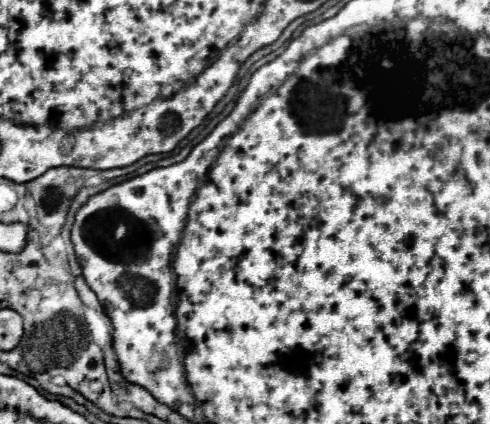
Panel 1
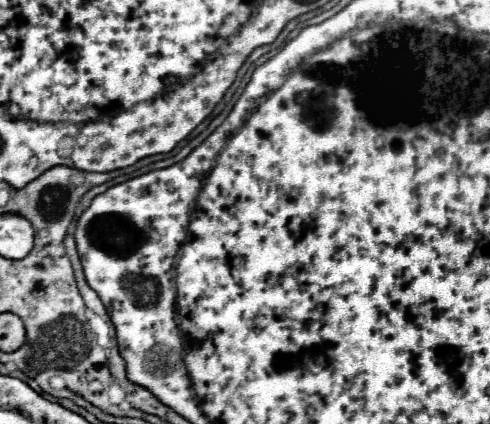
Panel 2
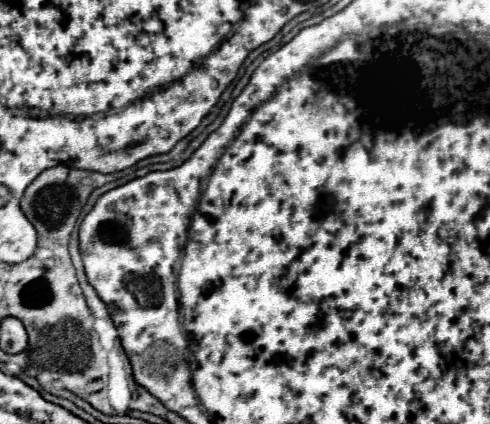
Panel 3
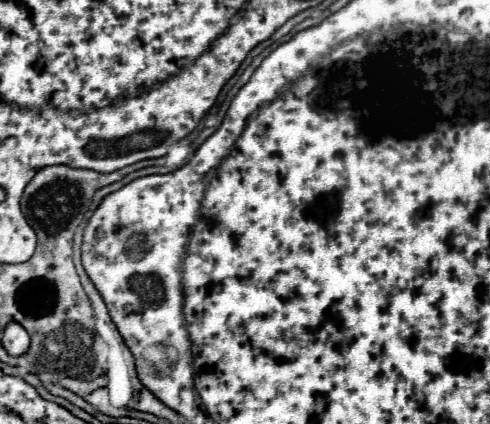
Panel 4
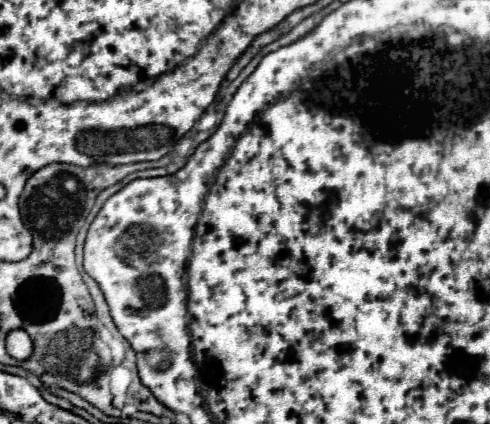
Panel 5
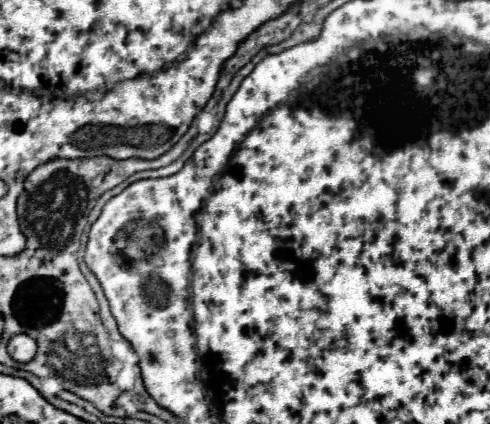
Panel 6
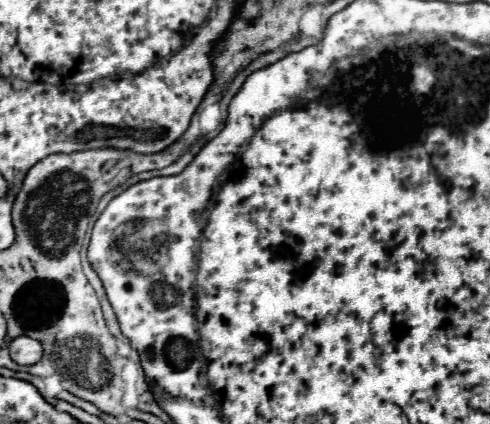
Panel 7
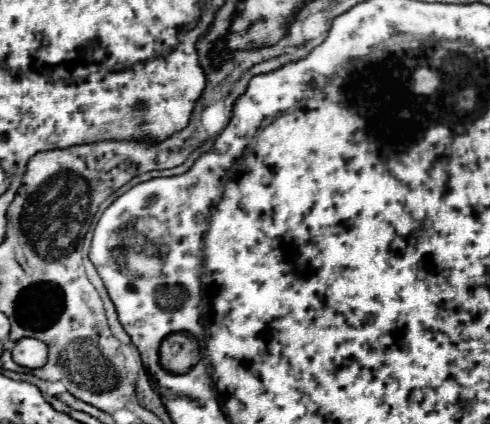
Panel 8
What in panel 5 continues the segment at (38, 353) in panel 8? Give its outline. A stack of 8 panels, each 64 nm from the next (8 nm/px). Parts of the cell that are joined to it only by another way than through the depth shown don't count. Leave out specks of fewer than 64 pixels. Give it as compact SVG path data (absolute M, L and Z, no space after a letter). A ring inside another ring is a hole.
M12 330L6 338L6 350L16 360L26 360L32 354L32 348L34 344L24 330Z

